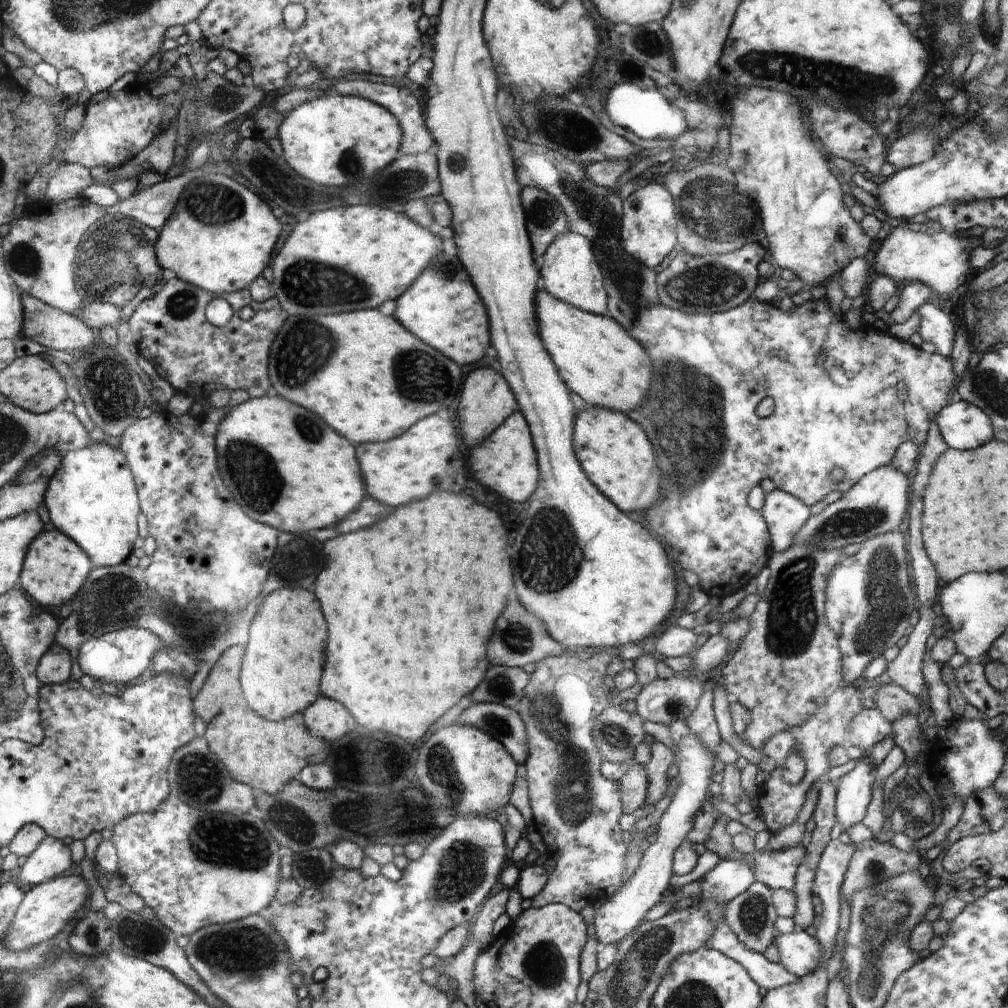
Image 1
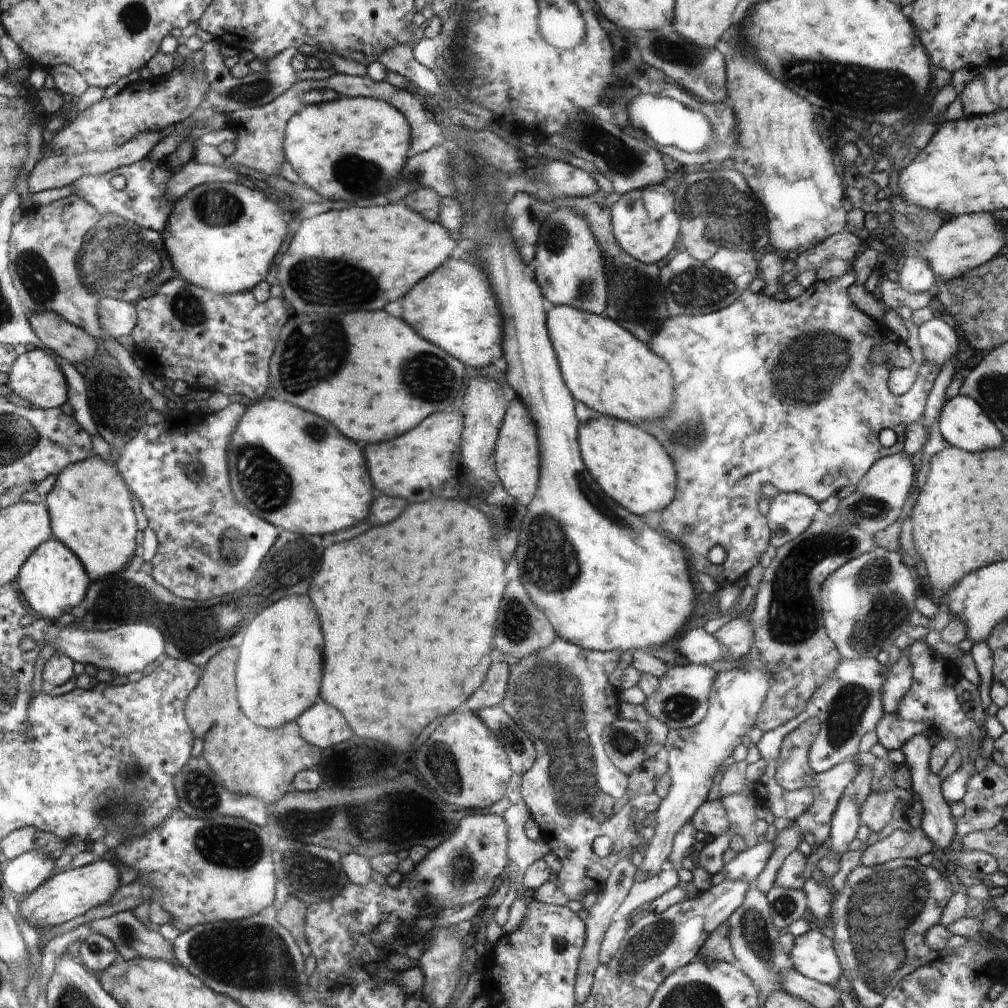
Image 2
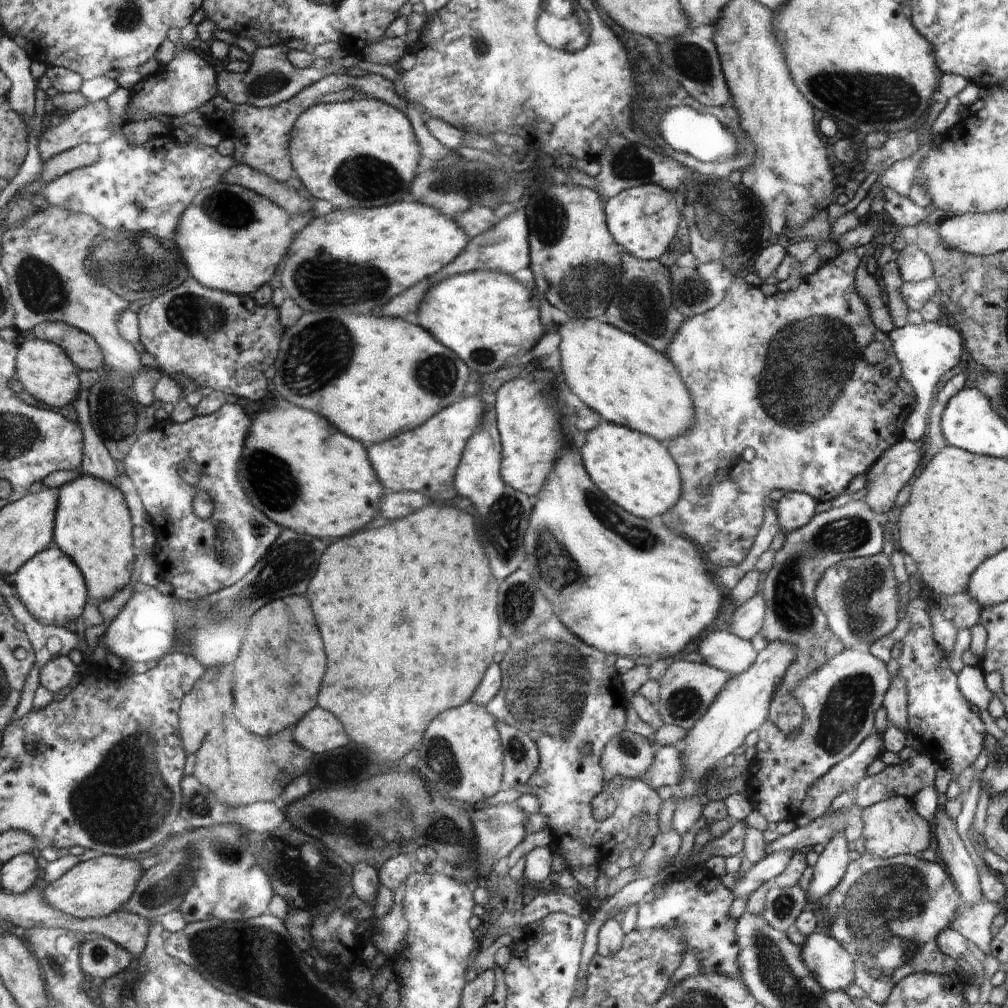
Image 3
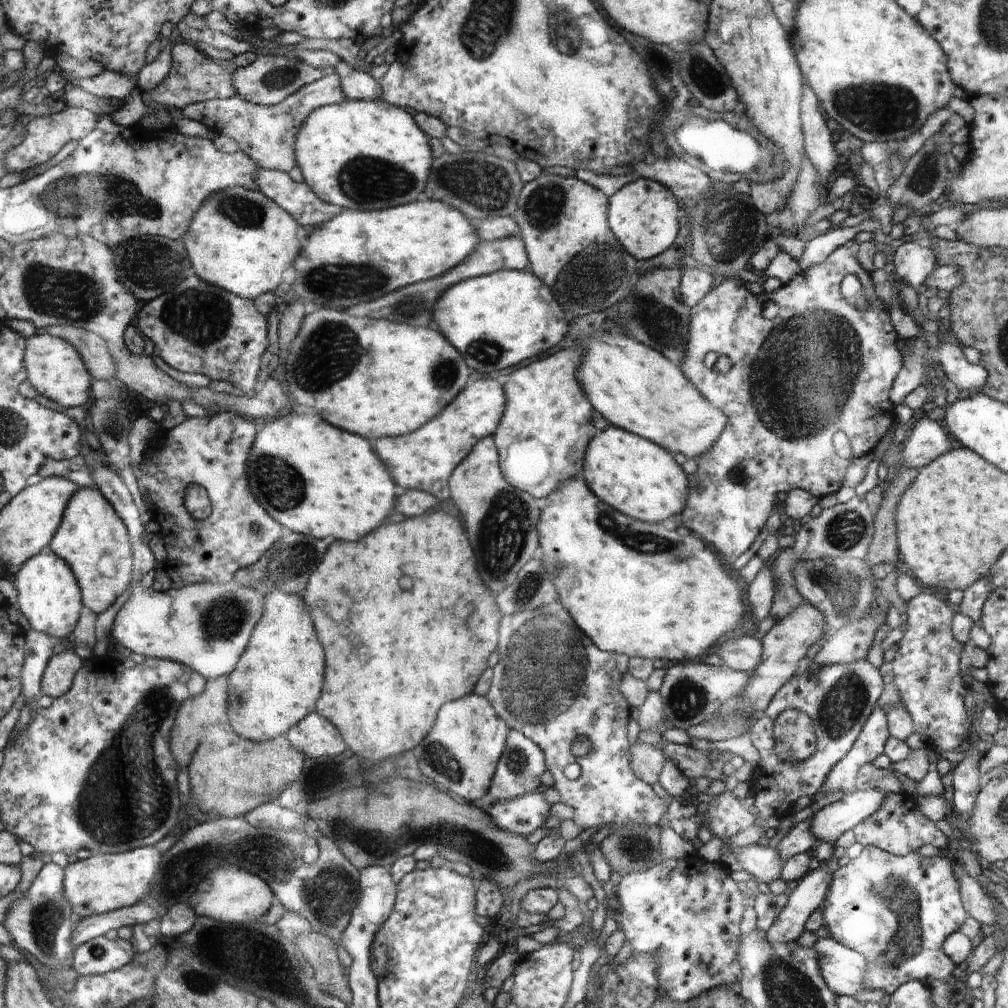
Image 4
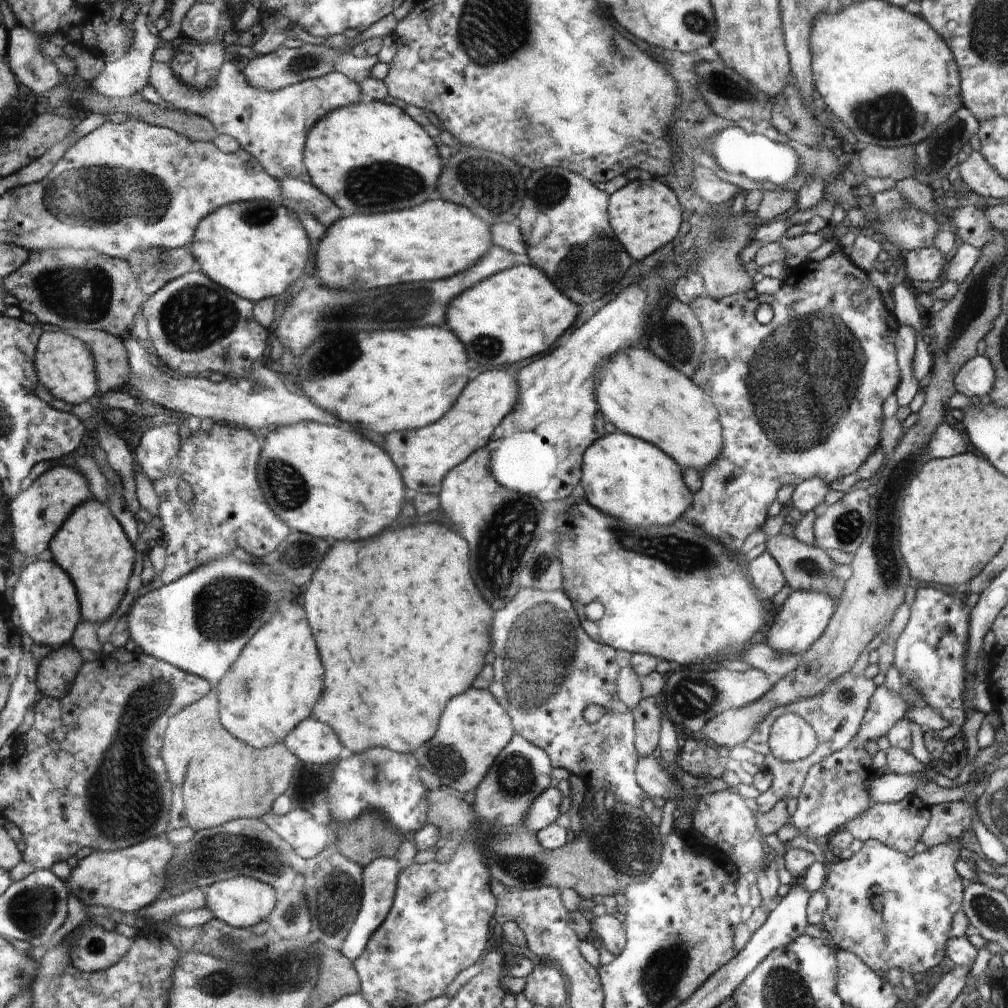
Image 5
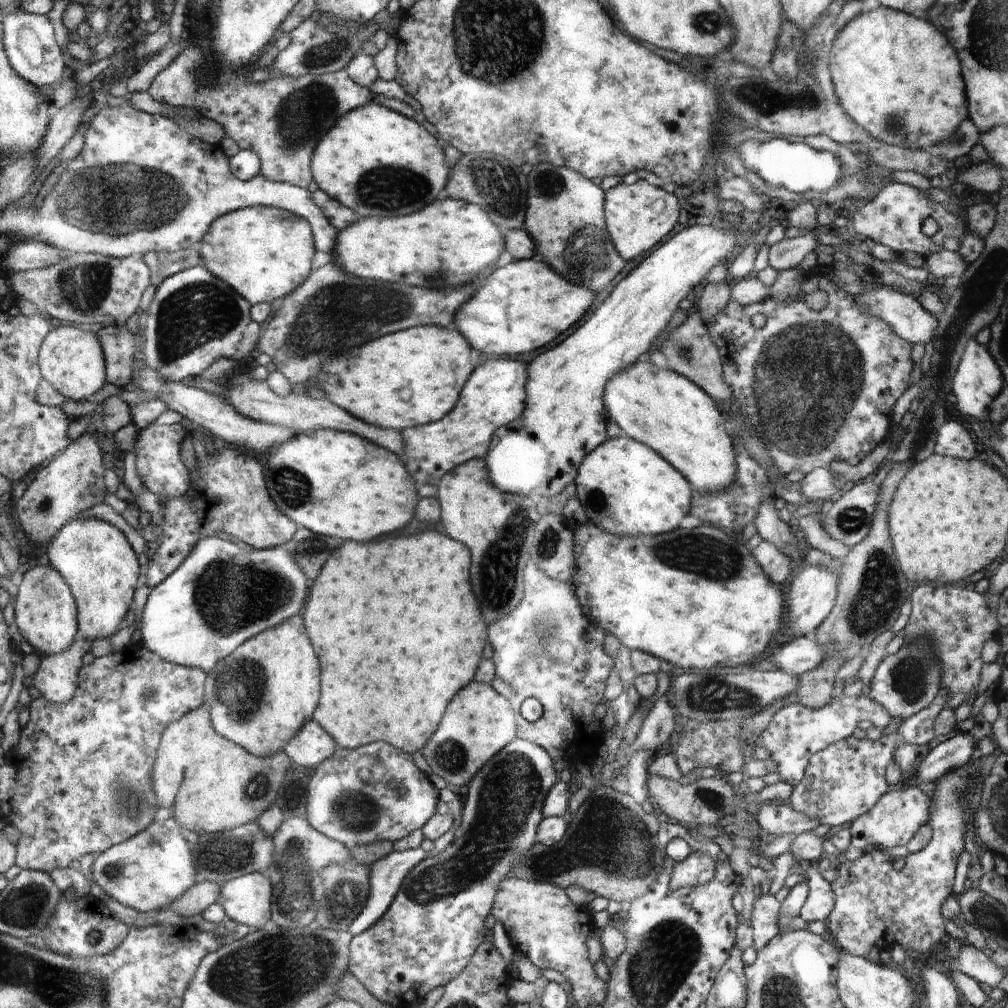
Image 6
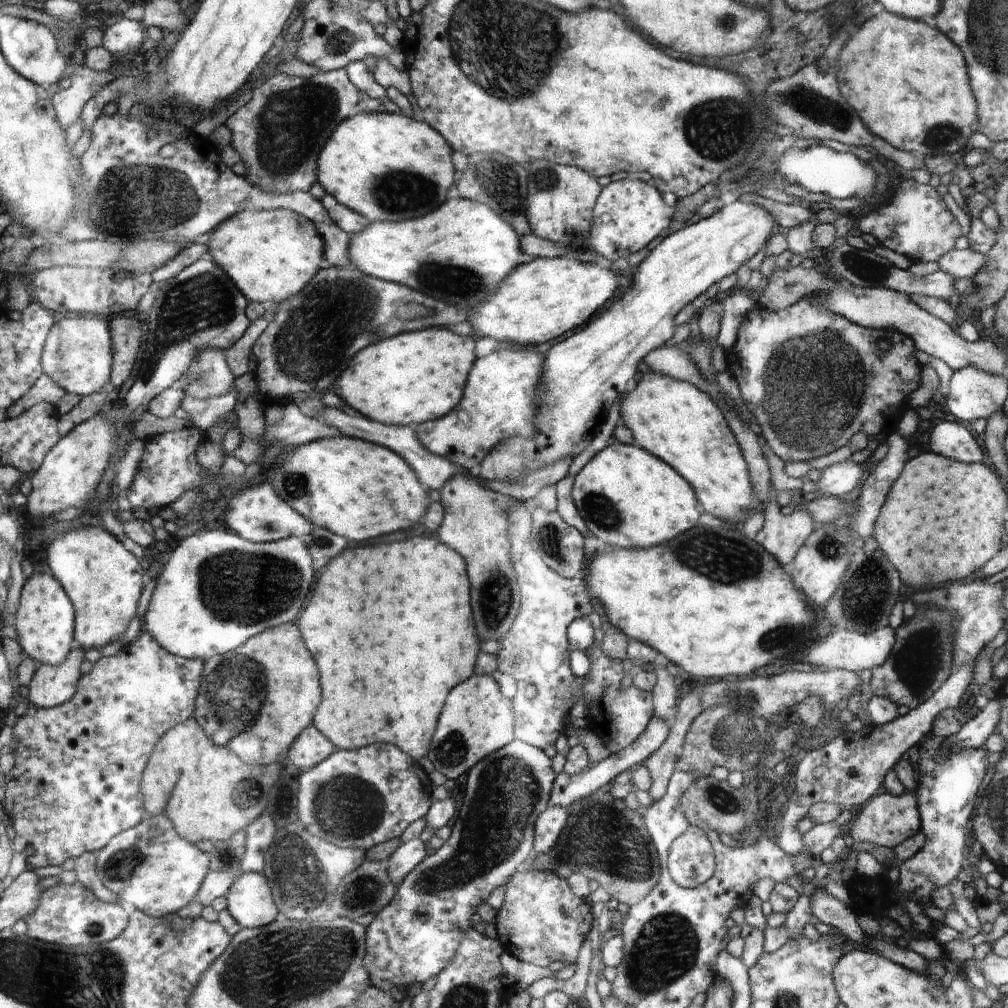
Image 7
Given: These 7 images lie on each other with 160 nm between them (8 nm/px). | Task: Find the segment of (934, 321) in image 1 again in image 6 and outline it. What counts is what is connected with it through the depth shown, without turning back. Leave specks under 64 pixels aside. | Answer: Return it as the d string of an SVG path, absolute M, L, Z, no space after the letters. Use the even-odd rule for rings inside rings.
M969 339L953 380L952 394L957 398L955 403L957 410L963 415L980 419L982 412L1002 390L1003 384L1003 374L987 347L980 345L975 339Z

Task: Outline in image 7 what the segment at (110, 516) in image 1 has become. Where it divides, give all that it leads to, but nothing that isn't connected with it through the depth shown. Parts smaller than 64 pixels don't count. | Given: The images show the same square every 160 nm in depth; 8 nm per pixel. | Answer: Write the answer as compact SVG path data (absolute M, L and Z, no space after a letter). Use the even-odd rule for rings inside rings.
M94 526L72 530L62 540L50 544L48 566L74 606L74 638L78 646L88 650L101 649L114 642L126 630L130 618L136 612L144 570L114 535Z

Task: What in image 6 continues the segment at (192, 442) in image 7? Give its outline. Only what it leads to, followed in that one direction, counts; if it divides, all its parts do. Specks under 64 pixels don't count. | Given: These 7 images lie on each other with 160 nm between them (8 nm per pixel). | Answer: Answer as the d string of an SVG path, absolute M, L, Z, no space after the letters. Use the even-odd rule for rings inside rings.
M182 423L170 425L149 424L134 444L137 473L144 478L144 486L162 499L182 496L190 488L190 474L180 460L180 442L186 436Z

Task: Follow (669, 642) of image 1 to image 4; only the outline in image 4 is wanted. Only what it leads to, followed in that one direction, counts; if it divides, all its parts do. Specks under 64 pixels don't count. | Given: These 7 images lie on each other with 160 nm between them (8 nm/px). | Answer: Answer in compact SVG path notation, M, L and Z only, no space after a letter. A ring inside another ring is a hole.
M748 635L730 638L716 650L724 660L724 666L749 674L760 662L762 651L761 641Z

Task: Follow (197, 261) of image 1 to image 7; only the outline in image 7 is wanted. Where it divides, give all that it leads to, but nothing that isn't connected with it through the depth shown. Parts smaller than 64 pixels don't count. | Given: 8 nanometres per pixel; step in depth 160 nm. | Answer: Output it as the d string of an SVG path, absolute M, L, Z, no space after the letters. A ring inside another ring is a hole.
M288 209L242 211L209 234L207 256L225 270L248 301L278 304L302 291L320 270L323 237L314 225Z

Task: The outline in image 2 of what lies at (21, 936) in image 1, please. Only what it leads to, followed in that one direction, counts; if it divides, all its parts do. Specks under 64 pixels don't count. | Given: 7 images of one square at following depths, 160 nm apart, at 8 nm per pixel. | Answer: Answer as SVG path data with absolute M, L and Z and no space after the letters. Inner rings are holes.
M106 860L96 861L83 867L64 868L33 893L16 899L18 918L39 933L46 931L46 928L60 926L78 918L91 908L110 902L112 896L115 896L118 888L122 886L120 875L116 866Z

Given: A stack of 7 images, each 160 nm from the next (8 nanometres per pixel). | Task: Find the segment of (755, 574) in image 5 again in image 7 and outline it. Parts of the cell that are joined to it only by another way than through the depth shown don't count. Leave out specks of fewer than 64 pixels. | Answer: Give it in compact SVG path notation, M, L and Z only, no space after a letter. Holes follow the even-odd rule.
M774 499L768 502L763 514L763 528L753 540L760 543L780 564L794 564L800 547L814 530L812 516L798 509L785 516Z

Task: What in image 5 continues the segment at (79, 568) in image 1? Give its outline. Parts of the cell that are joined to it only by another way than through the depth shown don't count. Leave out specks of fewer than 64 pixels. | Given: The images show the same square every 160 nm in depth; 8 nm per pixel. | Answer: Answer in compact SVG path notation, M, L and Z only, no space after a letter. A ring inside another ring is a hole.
M36 560L28 564L15 588L14 602L14 608L19 613L20 628L28 642L58 649L70 642L72 634L75 634L74 628L79 626L80 604L76 588L70 576L52 560Z

